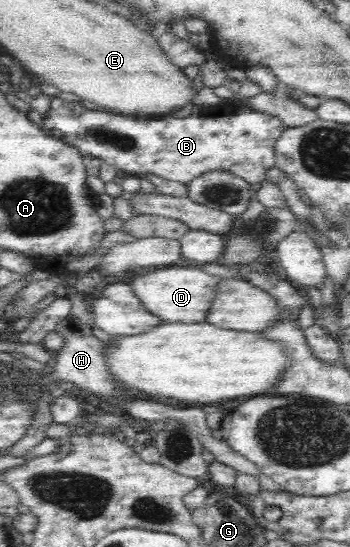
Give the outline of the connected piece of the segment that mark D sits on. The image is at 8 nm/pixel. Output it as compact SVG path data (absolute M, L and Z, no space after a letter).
M179 263L153 272L144 271L137 277L132 276L130 284L143 307L161 321L201 323L215 295L215 287L219 279L192 264Z

